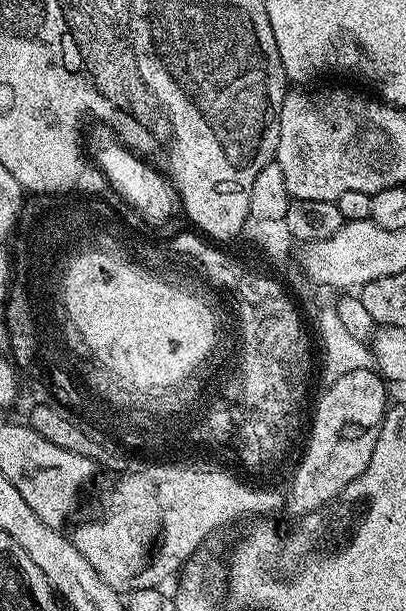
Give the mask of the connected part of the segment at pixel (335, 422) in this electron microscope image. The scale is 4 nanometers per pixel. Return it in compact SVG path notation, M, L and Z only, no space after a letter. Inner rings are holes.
M357 369L339 374L328 382L329 390L318 399L321 410L316 414L317 426L314 439L297 462L293 473L293 486L287 489L287 509L293 515L310 513L335 500L371 463L371 451L375 451L375 439L387 412L385 405L386 382L373 369Z

